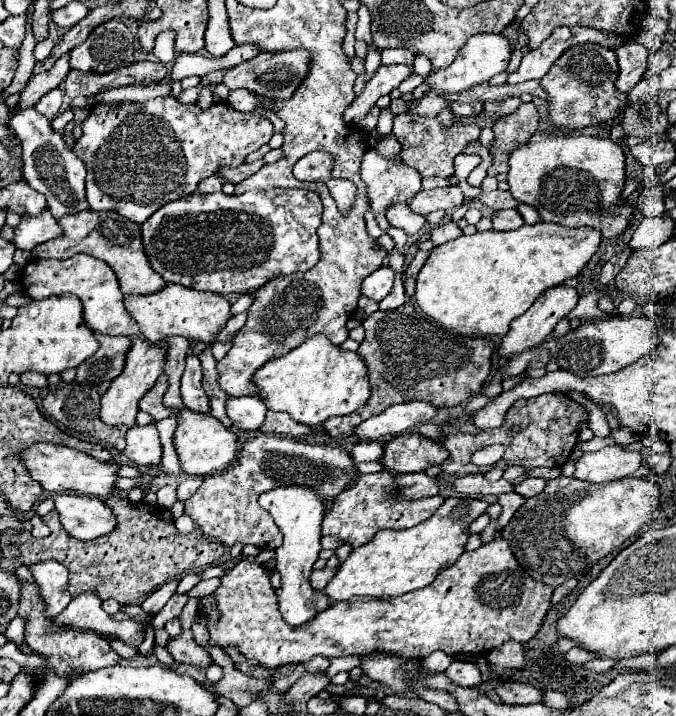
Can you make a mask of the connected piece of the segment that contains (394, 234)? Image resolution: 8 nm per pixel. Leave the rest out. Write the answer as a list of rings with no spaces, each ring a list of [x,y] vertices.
[[[390,226],[388,236],[394,240],[396,250],[398,250],[400,254],[404,254],[404,252],[406,252],[406,244],[408,244],[408,236],[406,236],[406,232],[402,232],[402,230],[398,230],[398,228],[392,228],[392,226]]]

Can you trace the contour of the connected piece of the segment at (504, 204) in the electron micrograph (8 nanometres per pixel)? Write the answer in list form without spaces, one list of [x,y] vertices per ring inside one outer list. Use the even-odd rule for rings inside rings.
[[[494,190],[480,196],[480,202],[486,204],[492,210],[504,210],[504,208],[516,208],[518,202],[512,198],[508,190]]]

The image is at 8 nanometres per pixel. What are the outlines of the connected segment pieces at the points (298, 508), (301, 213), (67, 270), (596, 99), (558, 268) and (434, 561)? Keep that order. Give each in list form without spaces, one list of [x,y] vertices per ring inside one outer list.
[[[284,486],[260,494],[260,506],[272,514],[276,526],[284,534],[282,546],[276,548],[276,568],[282,576],[282,586],[278,590],[282,618],[290,626],[306,624],[316,612],[330,606],[328,596],[324,592],[312,590],[308,582],[312,574],[312,564],[318,560],[320,552],[320,526],[324,520],[324,502],[320,500],[320,496],[316,496],[316,490],[310,486]]]
[[[272,188],[250,190],[240,196],[226,196],[222,192],[202,194],[192,192],[176,204],[164,204],[142,226],[144,254],[154,272],[158,272],[168,284],[182,284],[188,288],[216,292],[216,294],[244,294],[276,276],[306,272],[320,260],[318,226],[322,224],[322,200],[312,190],[302,188]]]
[[[78,254],[68,260],[32,260],[22,270],[22,286],[32,300],[44,300],[52,294],[76,294],[84,306],[84,322],[94,332],[106,336],[140,336],[140,326],[124,308],[124,294],[112,268],[94,256]]]
[[[578,44],[568,52],[562,52],[550,68],[550,78],[542,78],[542,88],[550,96],[550,122],[560,128],[582,130],[616,118],[618,110],[626,102],[626,96],[614,88],[616,76],[618,64],[612,48],[604,48],[600,44]]]
[[[540,222],[534,226],[524,224],[510,232],[476,232],[474,236],[460,236],[458,240],[436,246],[416,280],[416,304],[420,310],[438,320],[444,328],[470,338],[504,336],[514,318],[524,314],[528,306],[548,288],[562,284],[566,278],[580,274],[584,264],[594,256],[602,242],[602,234],[596,228],[566,228],[560,224]]]
[[[446,498],[444,504],[434,512],[432,518],[428,518],[424,524],[412,526],[408,530],[380,530],[376,532],[376,536],[368,542],[362,544],[360,548],[354,548],[352,554],[348,556],[348,560],[338,568],[336,576],[328,582],[326,586],[326,594],[332,600],[350,600],[352,596],[370,596],[370,598],[388,598],[388,596],[400,596],[404,592],[412,592],[418,588],[428,586],[442,570],[450,568],[460,554],[466,548],[468,542],[468,526],[480,516],[484,514],[488,508],[488,502],[480,500],[480,498]]]

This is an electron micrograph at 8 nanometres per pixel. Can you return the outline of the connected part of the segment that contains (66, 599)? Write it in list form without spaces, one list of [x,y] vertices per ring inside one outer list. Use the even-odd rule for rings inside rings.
[[[46,560],[40,564],[30,564],[28,570],[32,572],[36,584],[42,588],[48,616],[58,616],[72,600],[68,592],[68,568],[64,568],[60,562]]]

